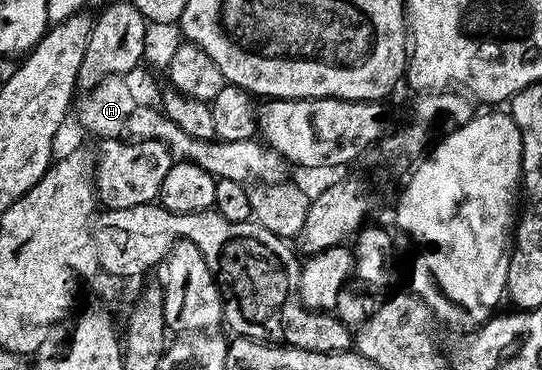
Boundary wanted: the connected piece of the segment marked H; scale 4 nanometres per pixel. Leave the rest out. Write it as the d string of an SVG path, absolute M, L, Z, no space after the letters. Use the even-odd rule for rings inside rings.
M123 77L107 78L98 83L93 90L83 95L84 99L77 101L74 106L74 114L80 117L80 122L92 134L97 134L97 139L118 138L121 140L139 140L153 138L168 146L177 159L194 162L196 165L206 168L216 179L238 180L245 184L263 180L272 184L285 177L286 163L277 150L260 140L247 138L246 140L230 140L221 142L213 140L198 140L194 136L186 136L178 124L174 124L165 118L159 109L150 106L137 105L134 97L126 88Z

